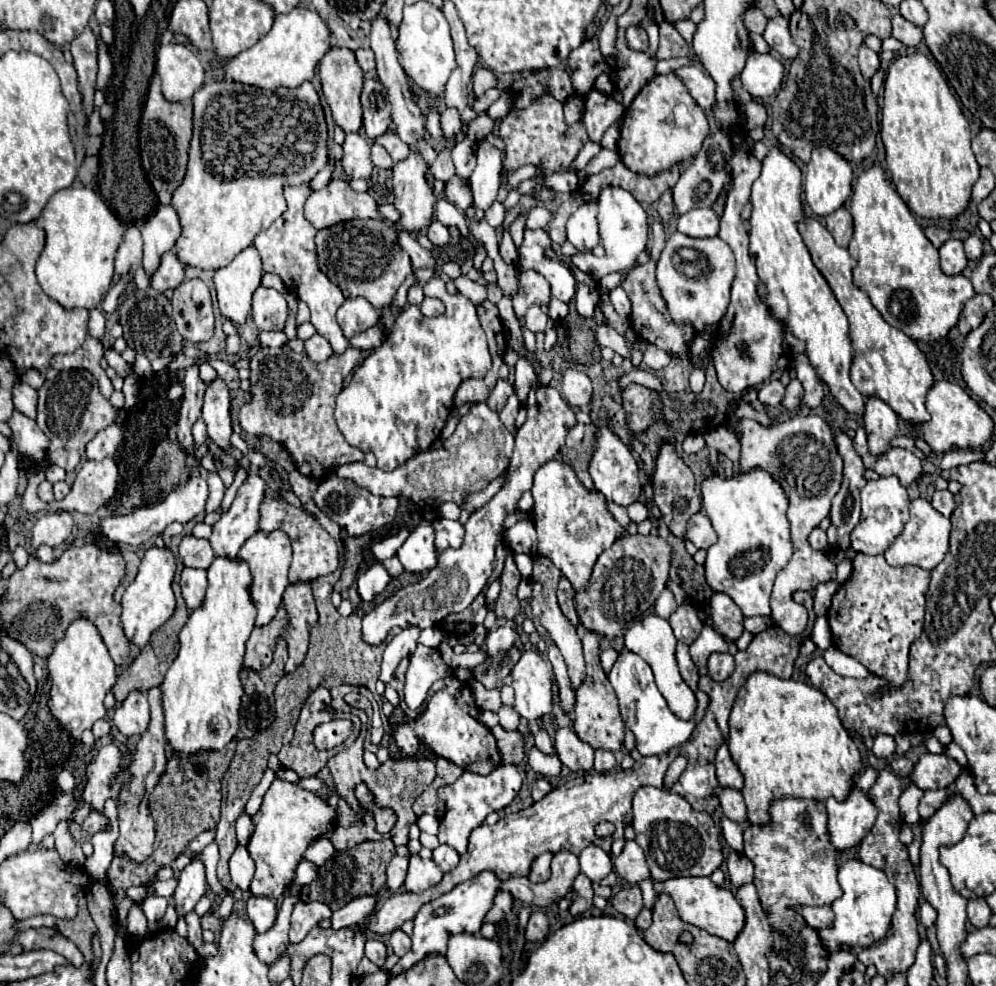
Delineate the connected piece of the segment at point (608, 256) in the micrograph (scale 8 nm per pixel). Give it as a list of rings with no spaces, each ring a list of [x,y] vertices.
[[[604,188],[598,198],[598,210],[600,210],[598,222],[600,222],[600,240],[604,246],[604,256],[600,258],[600,262],[586,260],[586,252],[570,256],[570,258],[575,266],[582,272],[588,272],[590,276],[606,276],[616,272],[622,278],[626,278],[626,274],[638,266],[636,258],[640,256],[640,252],[646,250],[648,216],[644,208],[640,206],[640,202],[636,202],[636,198],[622,188]]]

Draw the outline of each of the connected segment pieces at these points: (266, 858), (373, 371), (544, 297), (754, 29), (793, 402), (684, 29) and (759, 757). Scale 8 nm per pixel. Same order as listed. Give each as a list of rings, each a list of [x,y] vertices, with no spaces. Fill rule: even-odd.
[[[274,780],[264,794],[258,814],[252,816],[254,834],[248,842],[248,852],[256,862],[256,874],[250,884],[250,892],[254,896],[282,896],[292,882],[290,878],[306,848],[334,826],[334,816],[336,812],[328,806],[328,802],[318,798],[314,792],[302,790],[300,786],[286,780]]]
[[[442,290],[442,302],[446,312],[438,318],[426,318],[418,306],[406,306],[382,346],[354,370],[350,384],[336,398],[334,418],[338,430],[350,446],[372,452],[378,460],[378,468],[384,472],[396,470],[416,454],[426,452],[440,438],[460,382],[466,378],[482,378],[490,368],[486,336],[478,322],[476,306],[460,292],[448,294],[446,290]]]
[[[522,270],[518,276],[518,292],[512,300],[516,316],[524,316],[532,304],[548,304],[550,284],[536,270]]]
[[[756,6],[749,8],[744,14],[744,24],[749,33],[762,34],[766,26],[766,16]]]
[[[798,378],[790,380],[790,384],[786,386],[786,394],[784,394],[782,406],[788,408],[788,410],[796,410],[796,408],[802,406],[802,398],[804,398],[804,388],[798,382]]]
[[[678,22],[678,24],[674,24],[674,26],[676,26],[676,30],[680,32],[680,36],[690,44],[690,42],[692,42],[692,38],[694,38],[696,24],[694,24],[694,22]]]
[[[752,672],[746,684],[740,688],[730,714],[728,746],[734,764],[744,776],[742,796],[746,800],[748,820],[752,824],[768,822],[768,806],[774,798],[796,796],[826,802],[830,796],[834,796],[840,802],[846,800],[854,782],[854,774],[858,774],[862,768],[860,752],[844,730],[838,710],[828,700],[828,696],[804,682],[792,678],[782,680],[768,672]]]

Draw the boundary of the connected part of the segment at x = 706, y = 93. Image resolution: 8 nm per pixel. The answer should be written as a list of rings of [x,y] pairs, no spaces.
[[[684,66],[684,68],[676,70],[676,74],[682,78],[688,92],[698,102],[698,106],[702,106],[702,110],[712,112],[712,110],[718,108],[718,102],[716,102],[716,96],[714,96],[716,94],[716,84],[708,74],[704,74],[696,66]]]

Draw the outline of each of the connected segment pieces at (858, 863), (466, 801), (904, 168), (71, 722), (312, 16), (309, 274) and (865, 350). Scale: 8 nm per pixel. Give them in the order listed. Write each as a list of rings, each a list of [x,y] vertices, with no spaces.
[[[848,860],[838,870],[838,882],[842,886],[842,898],[832,904],[834,922],[828,928],[818,930],[820,940],[828,954],[838,952],[840,946],[848,948],[868,948],[880,942],[888,930],[892,914],[896,912],[896,886],[886,878],[886,874],[874,866],[864,864],[862,860]]]
[[[500,764],[490,774],[474,774],[464,772],[454,784],[444,786],[438,790],[438,796],[446,802],[446,814],[440,819],[440,828],[437,835],[440,844],[448,844],[458,852],[464,854],[468,848],[468,836],[470,832],[484,822],[484,818],[492,812],[504,810],[512,804],[518,790],[522,786],[522,778],[512,764]]]
[[[924,54],[900,56],[892,62],[886,74],[886,92],[882,108],[882,142],[886,150],[886,164],[892,182],[906,202],[906,206],[922,218],[956,218],[970,204],[970,192],[978,180],[980,166],[970,148],[970,124],[962,114],[961,106],[951,91],[946,78]]]
[[[86,616],[74,618],[64,632],[64,638],[54,646],[48,656],[48,672],[52,680],[50,688],[50,712],[58,718],[58,722],[78,740],[84,730],[92,728],[96,720],[106,716],[104,698],[114,688],[116,682],[116,664],[112,662],[102,636],[94,622]]]
[[[294,8],[290,14],[280,14],[274,20],[272,30],[262,36],[252,48],[240,52],[236,58],[226,60],[226,76],[242,84],[252,84],[266,90],[276,90],[280,86],[298,88],[302,82],[312,80],[318,62],[332,48],[330,28],[326,20],[308,8]]]
[[[304,182],[300,186],[284,186],[284,198],[288,202],[288,210],[266,232],[256,236],[254,248],[262,258],[264,272],[280,276],[286,288],[292,288],[294,294],[308,304],[316,332],[330,342],[334,354],[340,354],[348,348],[348,340],[344,338],[342,328],[336,322],[336,310],[344,302],[344,294],[334,282],[330,282],[330,278],[326,278],[326,274],[322,274],[322,270],[318,270],[318,256],[314,246],[316,228],[304,216],[304,202],[310,196],[310,192],[312,192],[310,182]]]
[[[806,218],[802,224],[798,224],[804,236],[804,242],[810,250],[810,256],[816,264],[816,268],[824,274],[828,280],[836,300],[840,302],[844,314],[848,316],[848,338],[854,348],[852,358],[852,382],[858,388],[862,396],[878,396],[882,398],[900,418],[912,420],[912,422],[924,422],[930,418],[924,396],[928,388],[932,386],[932,372],[928,368],[926,356],[918,350],[914,340],[906,336],[902,330],[896,330],[890,326],[880,312],[870,304],[868,294],[854,286],[852,270],[856,266],[856,260],[850,256],[850,252],[842,246],[838,246],[832,238],[832,234],[814,218]]]

